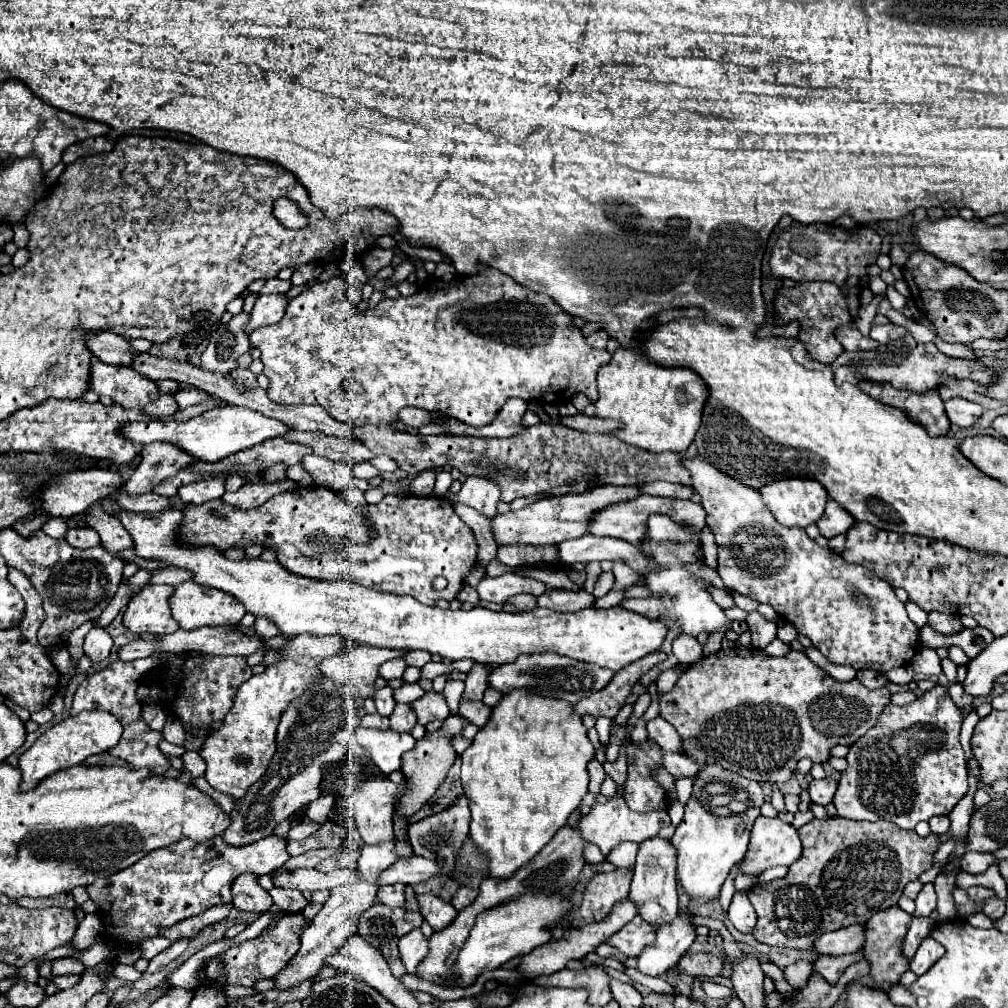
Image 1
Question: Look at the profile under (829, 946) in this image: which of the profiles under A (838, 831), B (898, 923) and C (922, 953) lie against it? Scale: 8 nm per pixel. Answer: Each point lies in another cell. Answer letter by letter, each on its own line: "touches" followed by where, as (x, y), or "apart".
A: touches (836, 930)
B: touches (864, 937)
C: apart

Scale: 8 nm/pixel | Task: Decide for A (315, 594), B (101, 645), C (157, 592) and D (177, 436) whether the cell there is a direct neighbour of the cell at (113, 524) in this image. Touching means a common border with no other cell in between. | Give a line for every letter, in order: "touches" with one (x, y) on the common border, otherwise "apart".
A: touches (125, 529)
B: apart
C: apart
D: apart

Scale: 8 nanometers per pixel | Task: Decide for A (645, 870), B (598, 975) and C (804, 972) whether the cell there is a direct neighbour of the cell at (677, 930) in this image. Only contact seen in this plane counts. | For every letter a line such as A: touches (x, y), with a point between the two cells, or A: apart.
A: touches (670, 923)
B: apart
C: apart

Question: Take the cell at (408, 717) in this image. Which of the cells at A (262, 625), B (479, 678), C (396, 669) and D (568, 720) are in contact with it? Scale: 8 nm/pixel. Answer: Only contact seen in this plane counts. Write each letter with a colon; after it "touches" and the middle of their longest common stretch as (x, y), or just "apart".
A: apart
B: apart
C: apart
D: apart

